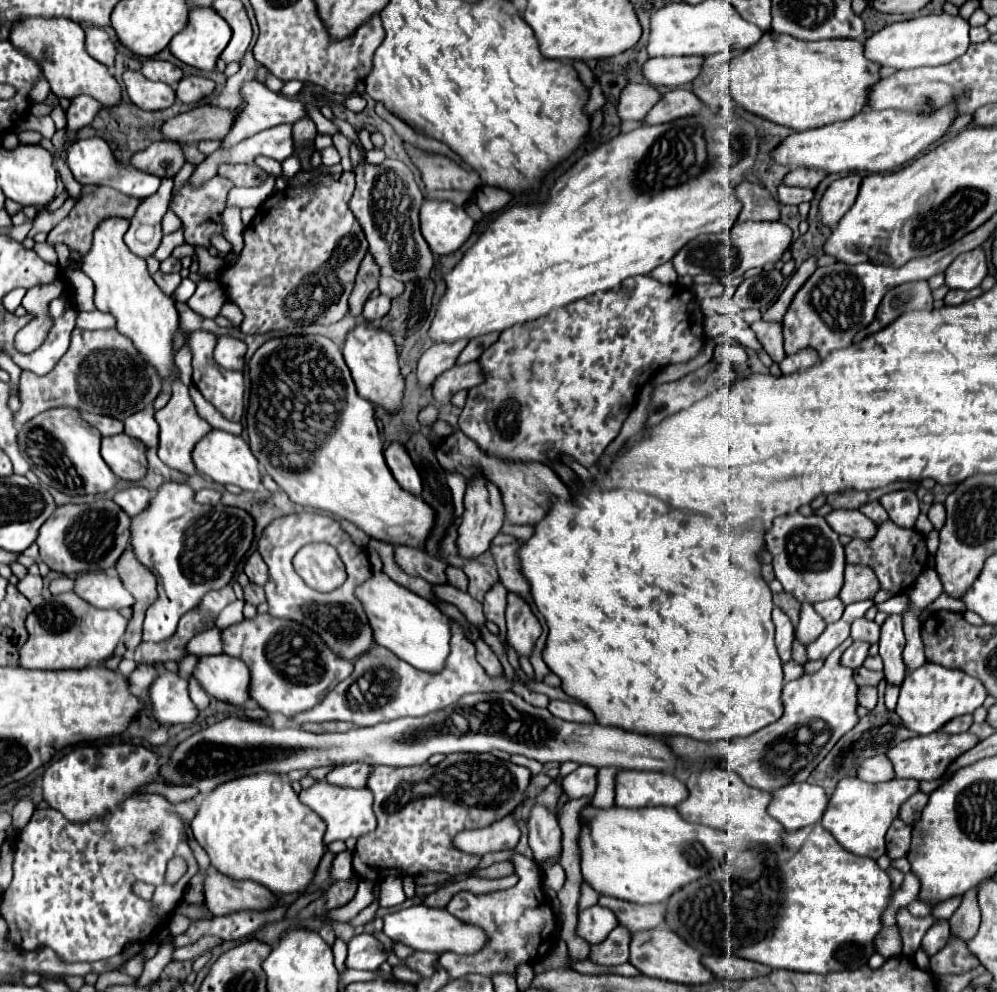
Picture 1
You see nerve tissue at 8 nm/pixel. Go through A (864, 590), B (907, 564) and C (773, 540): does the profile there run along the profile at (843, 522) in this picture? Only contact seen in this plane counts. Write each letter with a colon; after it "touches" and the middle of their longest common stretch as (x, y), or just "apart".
A: apart
B: touches (869, 538)
C: touches (831, 527)

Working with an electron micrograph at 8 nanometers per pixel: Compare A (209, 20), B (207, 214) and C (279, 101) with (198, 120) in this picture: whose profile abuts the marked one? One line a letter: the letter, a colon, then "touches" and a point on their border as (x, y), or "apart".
A: apart
B: apart
C: touches (231, 126)

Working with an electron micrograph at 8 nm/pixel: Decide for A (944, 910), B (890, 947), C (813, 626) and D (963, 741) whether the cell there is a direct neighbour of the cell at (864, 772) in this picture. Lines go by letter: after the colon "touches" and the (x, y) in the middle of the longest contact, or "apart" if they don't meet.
A: apart
B: apart
C: apart
D: touches (891, 765)

